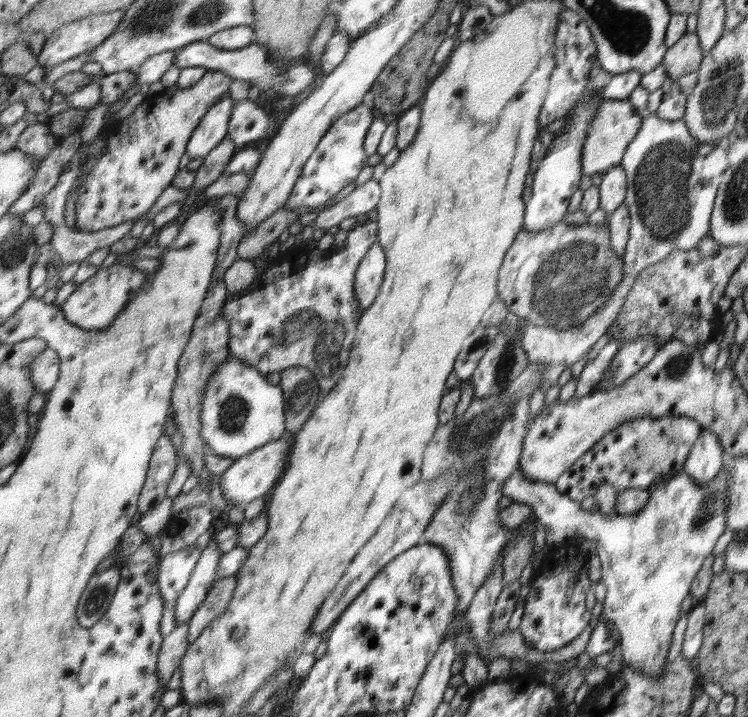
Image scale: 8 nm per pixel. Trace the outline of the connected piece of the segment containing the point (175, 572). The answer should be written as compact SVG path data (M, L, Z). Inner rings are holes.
M194 544L166 553L160 560L157 585L164 603L161 632L165 638L178 626L175 617L176 601L185 590L201 554L202 550Z

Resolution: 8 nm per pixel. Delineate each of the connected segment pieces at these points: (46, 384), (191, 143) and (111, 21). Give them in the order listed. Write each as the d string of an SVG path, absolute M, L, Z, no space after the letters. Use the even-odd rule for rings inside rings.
M48 348L46 353L32 365L32 380L36 384L36 392L51 394L59 384L63 368L60 354L54 348Z
M229 97L222 98L208 109L191 134L186 146L186 154L191 159L210 155L228 136L227 128L230 126L233 110L234 104Z
M124 9L89 15L88 17L67 24L47 37L47 43L39 57L40 66L55 67L67 63L86 52L92 52L102 44L123 22Z

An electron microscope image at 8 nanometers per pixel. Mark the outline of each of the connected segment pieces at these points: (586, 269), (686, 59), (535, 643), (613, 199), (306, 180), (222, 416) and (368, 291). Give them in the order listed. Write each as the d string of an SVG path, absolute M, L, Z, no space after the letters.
M561 220L558 224L540 232L529 232L529 230L522 228L519 234L516 235L510 250L506 254L506 258L503 260L502 269L499 271L498 300L506 305L507 310L514 319L527 320L528 324L535 324L536 326L552 326L557 330L566 330L582 324L597 312L609 299L609 296L617 289L618 283L621 281L624 273L622 255L617 255L610 245L608 223L592 226L588 222L584 222L581 225L575 225L565 223L564 220Z
M685 33L676 44L665 52L663 64L667 75L676 80L685 74L697 71L706 52L702 52L696 33Z
M577 553L571 563L564 562L556 564L554 568L538 570L531 579L530 590L525 598L524 612L520 630L525 646L539 650L540 652L555 651L568 643L574 642L589 624L592 624L592 608L588 608L588 592L592 592L597 585L592 584L592 572L588 571L588 564L584 554Z
M622 165L610 167L602 174L602 182L599 188L599 208L607 212L609 217L627 196L627 173Z
M359 104L352 111L348 111L340 119L336 119L330 130L319 140L315 153L307 160L302 174L292 194L287 200L287 209L294 211L299 208L312 208L323 206L333 196L336 196L342 188L354 181L358 172L366 166L366 151L364 149L367 132L371 128L372 112L366 104Z
M229 355L216 368L203 396L202 436L208 451L224 457L239 459L250 455L265 444L278 440L284 434L286 400L282 386L271 384L251 365Z
M377 240L359 262L354 290L360 309L366 310L376 298L385 275L386 259L384 249Z

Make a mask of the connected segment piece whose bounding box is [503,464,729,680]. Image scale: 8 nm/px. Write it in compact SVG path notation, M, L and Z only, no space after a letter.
M724 467L716 473L716 478L708 488L700 488L696 480L682 470L674 474L670 479L664 479L656 483L650 489L650 498L645 507L631 515L614 513L604 516L600 510L592 513L581 509L578 501L562 495L556 490L555 484L544 484L544 482L530 482L526 480L521 472L515 472L509 477L507 486L504 487L504 496L510 497L514 503L521 502L529 504L533 508L533 514L537 522L548 529L548 537L543 547L544 555L550 548L564 545L567 539L579 533L586 540L596 542L595 554L600 560L601 581L606 586L605 601L601 614L611 620L616 630L620 632L620 649L624 662L632 665L641 673L661 679L666 675L666 664L670 646L673 642L676 620L680 616L680 604L688 596L690 582L694 580L702 562L714 550L718 536L724 532L724 524L727 524L724 514L722 520L714 518L714 510L720 510L720 506L728 504L726 476L729 468Z

